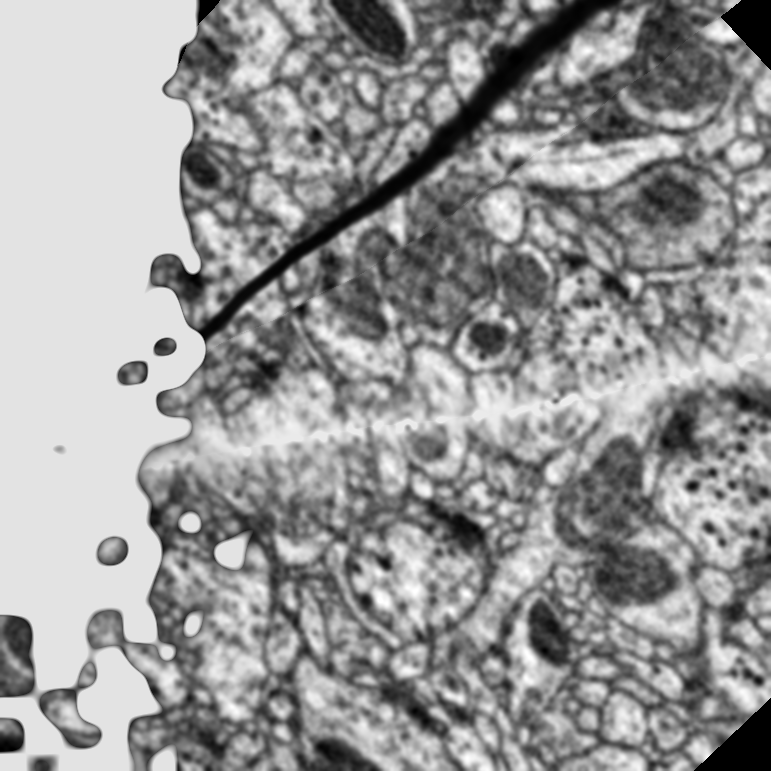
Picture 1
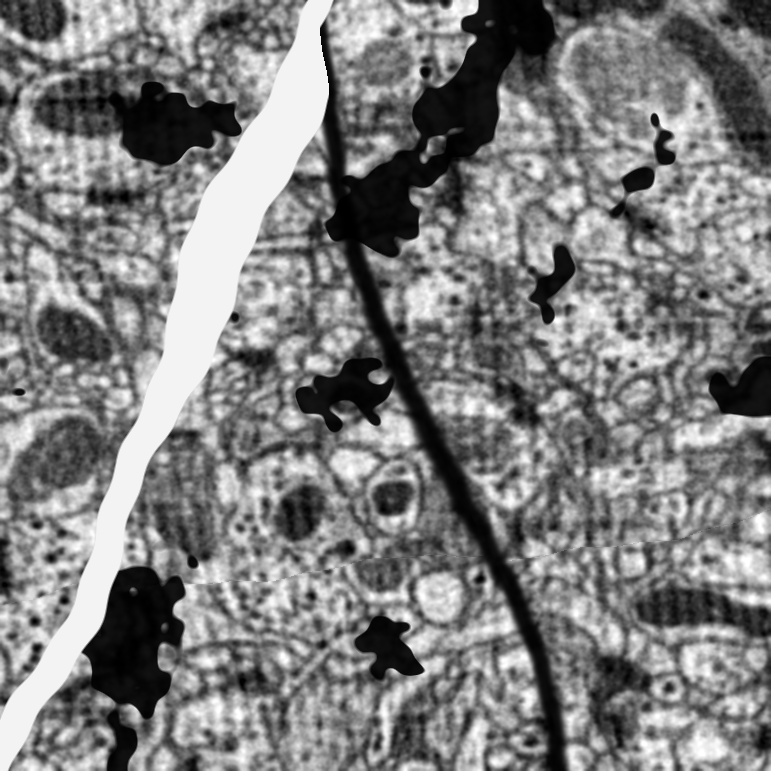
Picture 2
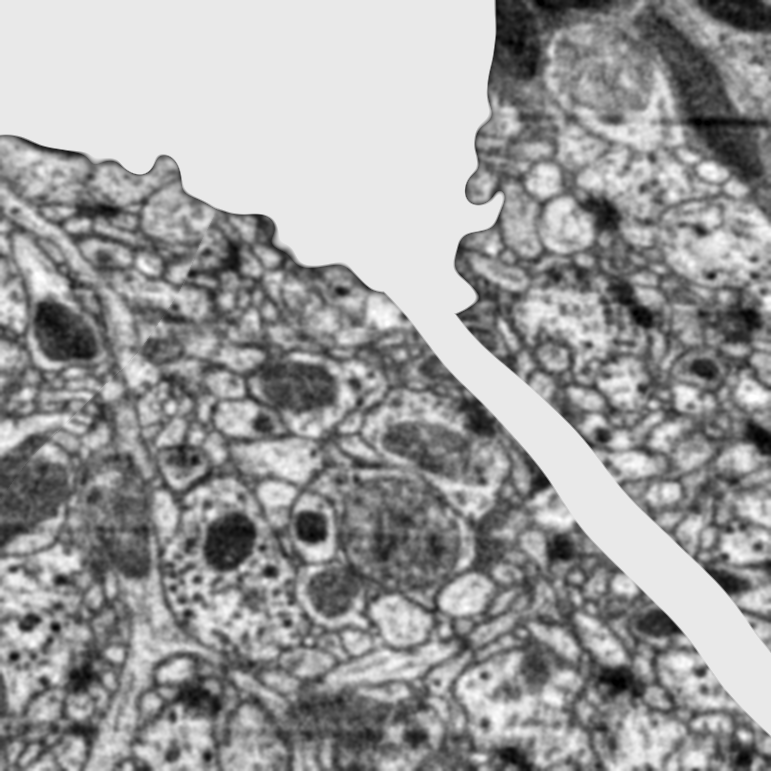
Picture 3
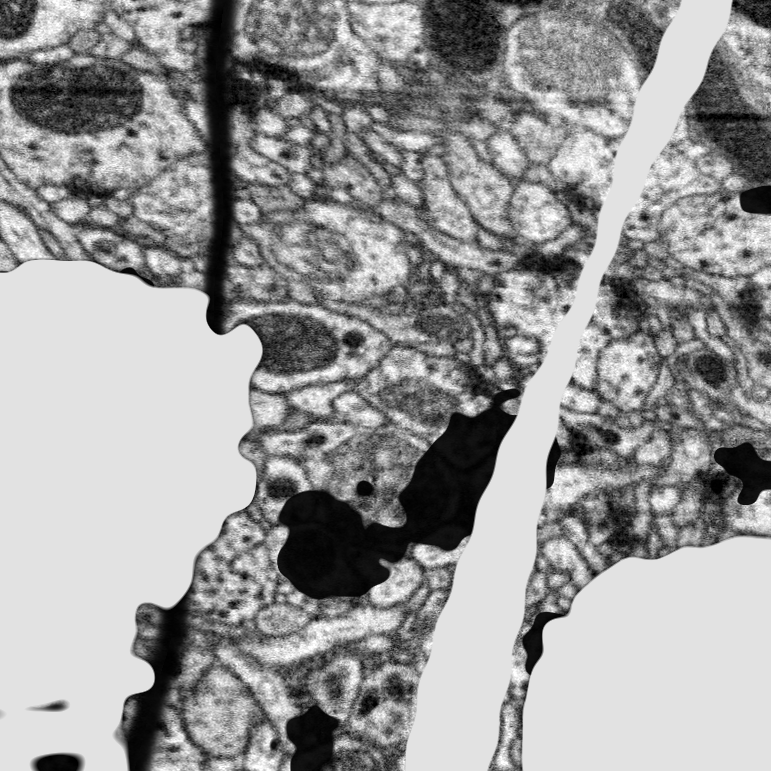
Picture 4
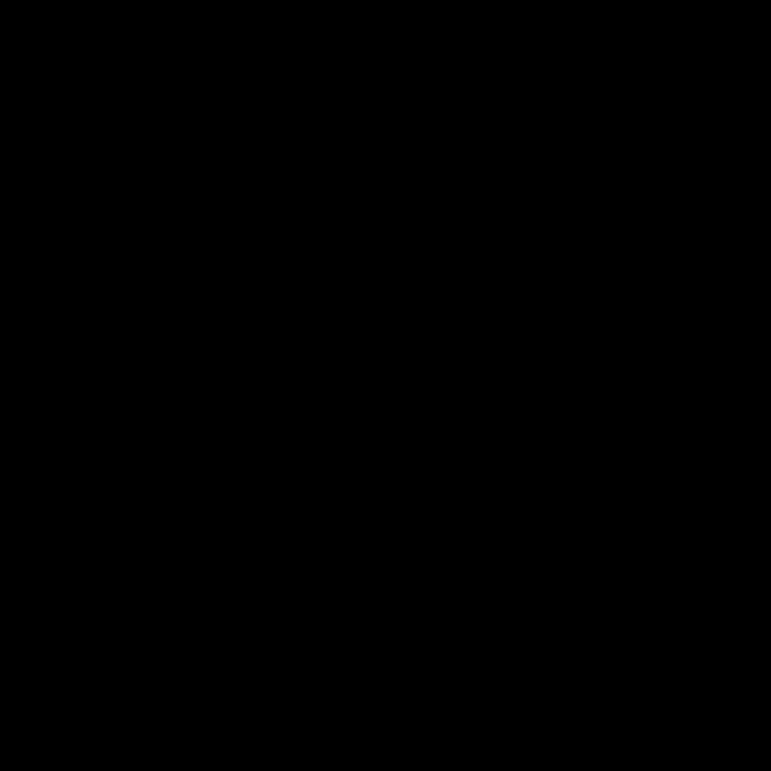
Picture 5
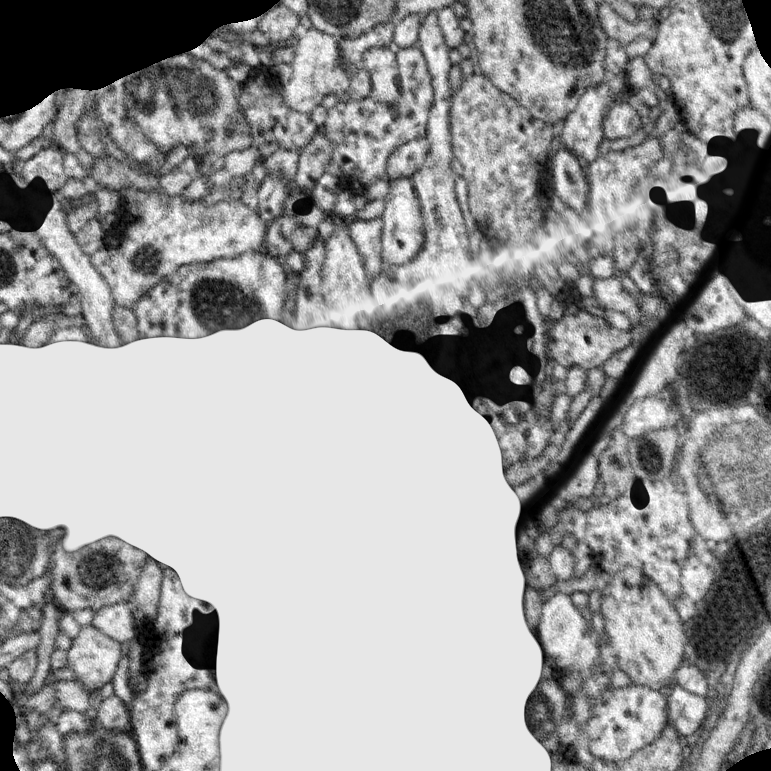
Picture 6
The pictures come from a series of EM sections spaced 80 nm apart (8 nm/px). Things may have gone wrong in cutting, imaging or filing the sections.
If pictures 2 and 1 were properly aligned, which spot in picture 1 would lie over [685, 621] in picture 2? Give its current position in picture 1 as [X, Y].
[366, 3]

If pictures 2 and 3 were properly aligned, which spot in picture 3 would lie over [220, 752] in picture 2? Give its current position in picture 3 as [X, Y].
[168, 766]

